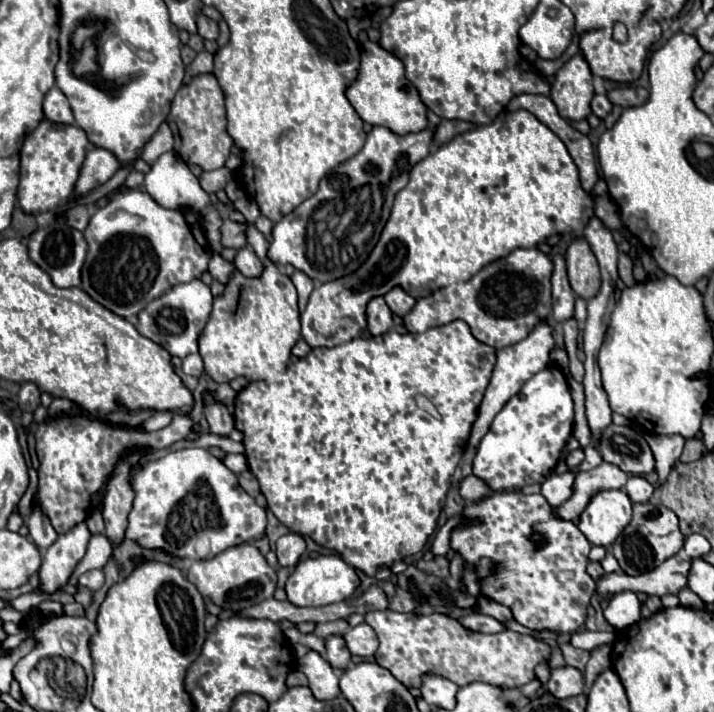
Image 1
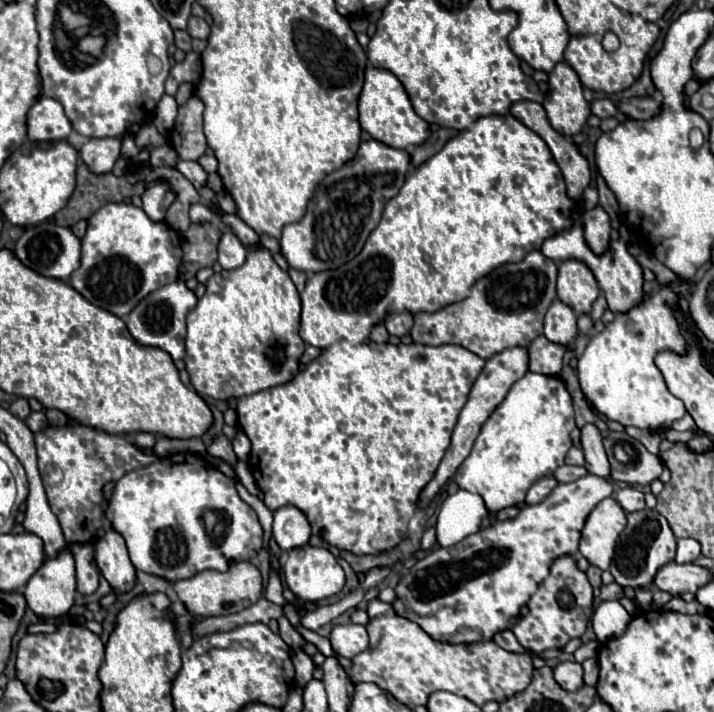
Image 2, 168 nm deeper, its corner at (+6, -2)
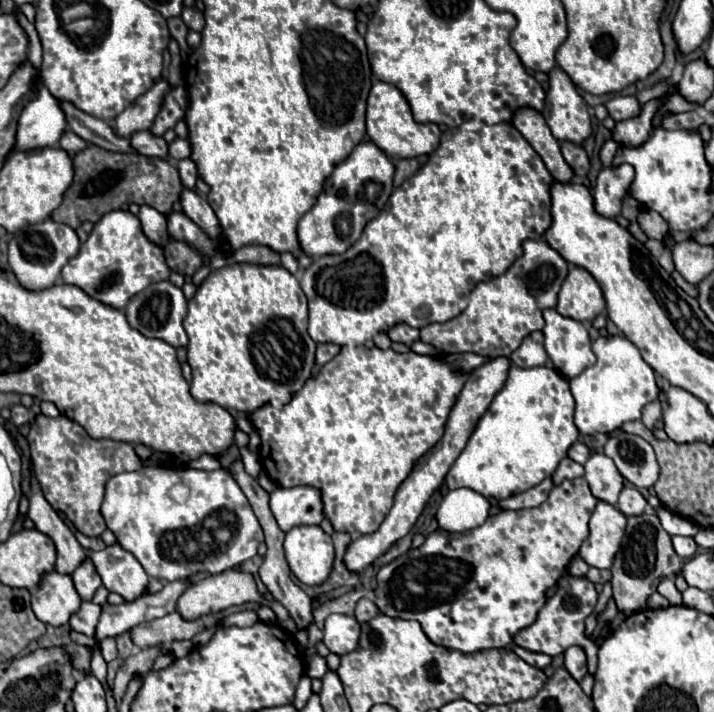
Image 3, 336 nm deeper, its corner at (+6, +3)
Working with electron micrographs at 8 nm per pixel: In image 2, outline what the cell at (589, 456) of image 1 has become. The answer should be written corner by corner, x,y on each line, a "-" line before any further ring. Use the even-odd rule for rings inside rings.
561,465
557,471
555,471
555,479
559,483
571,483
571,481
577,481
579,477
587,475
587,471
583,467
573,467
573,465

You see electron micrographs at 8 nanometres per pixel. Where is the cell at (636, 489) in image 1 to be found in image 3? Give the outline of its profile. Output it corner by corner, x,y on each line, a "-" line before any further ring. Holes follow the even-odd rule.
623,488
617,500
617,508
625,514
625,516
637,516
643,514
647,506
647,500
641,496
641,492
637,488

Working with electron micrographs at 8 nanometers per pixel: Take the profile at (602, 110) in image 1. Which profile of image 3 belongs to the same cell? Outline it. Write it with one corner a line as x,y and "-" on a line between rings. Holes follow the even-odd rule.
615,96
615,98
605,102
605,108
607,108
609,116
615,122
621,122
621,120
627,120
631,116
637,116
639,110
641,110
641,106
639,106
635,96

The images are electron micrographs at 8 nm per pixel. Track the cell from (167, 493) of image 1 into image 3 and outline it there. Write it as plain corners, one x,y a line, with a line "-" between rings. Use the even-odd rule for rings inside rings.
145,466
139,472
123,472
113,476
105,486
105,500
101,514
107,528
117,536
117,542
131,552
143,566
143,570
159,580
183,580
193,574
219,574
257,554
257,546
263,540
261,526
249,508
249,500
241,492
239,484
229,476
227,470
195,470
195,468
167,468
167,466
-
185,486
183,500
173,500
173,488

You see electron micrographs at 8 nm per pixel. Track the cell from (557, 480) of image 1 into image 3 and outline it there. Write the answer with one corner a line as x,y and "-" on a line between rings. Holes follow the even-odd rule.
545,478
541,484
517,494
517,496
511,496
509,500
501,500
499,506
503,510
521,510
521,508
533,508
533,506
539,506
541,502
545,502
545,496
549,494
549,490
553,488
553,480
551,478

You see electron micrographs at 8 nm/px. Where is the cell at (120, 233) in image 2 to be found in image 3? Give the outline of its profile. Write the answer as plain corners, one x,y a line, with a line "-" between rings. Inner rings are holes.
111,210
103,214
93,226
87,242
81,244
79,254
69,260
61,272
65,284
75,284
91,298
117,310
123,310
131,296
145,290
149,284
167,280
169,274
171,270
163,248
145,236
139,218
129,210

